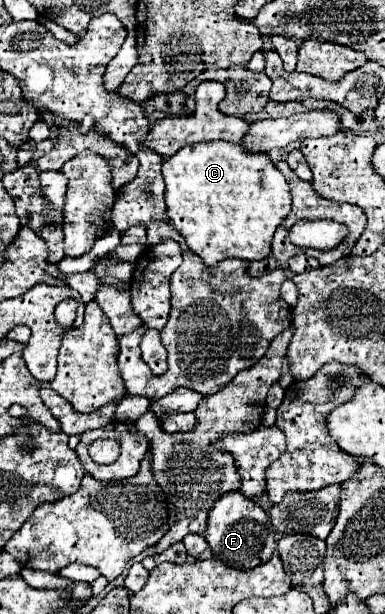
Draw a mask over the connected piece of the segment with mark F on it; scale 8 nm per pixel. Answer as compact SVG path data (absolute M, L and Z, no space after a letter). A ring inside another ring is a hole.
M242 492L224 494L208 514L206 542L214 556L230 568L248 570L268 562L276 550L274 530L270 528L268 514L258 506L258 502L246 498Z

